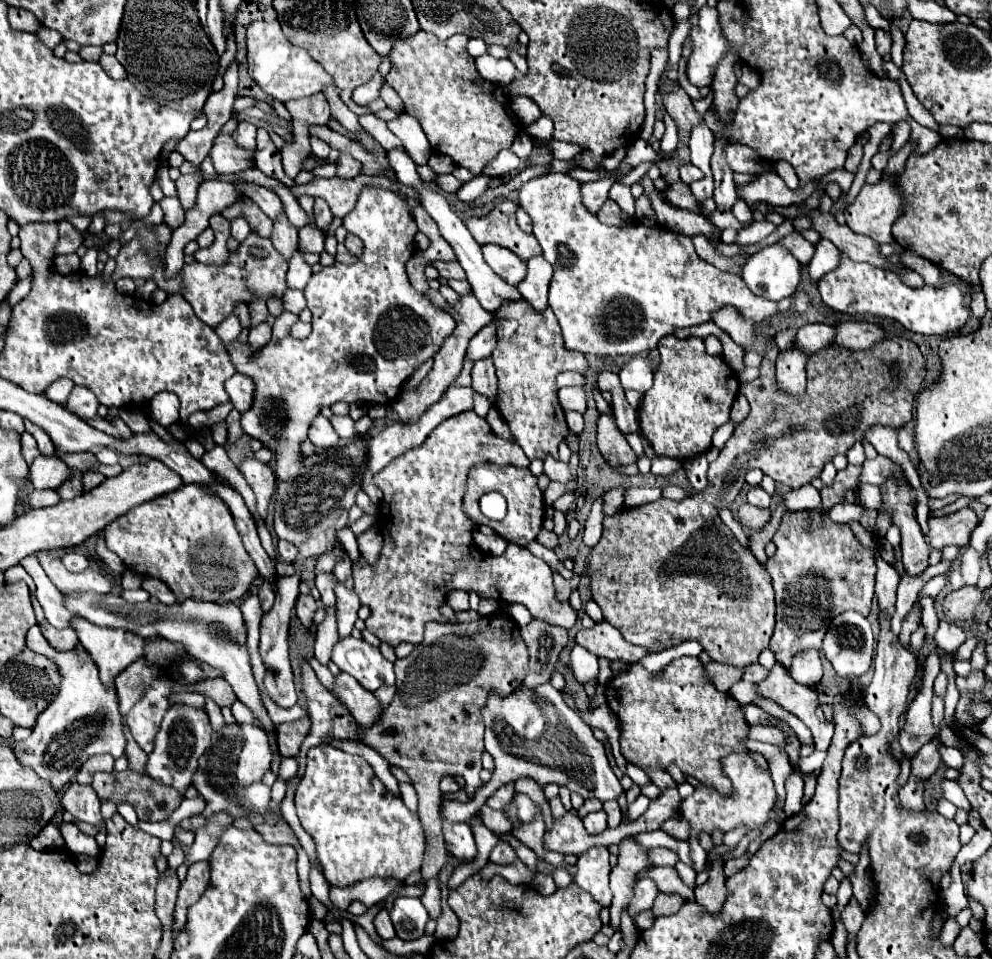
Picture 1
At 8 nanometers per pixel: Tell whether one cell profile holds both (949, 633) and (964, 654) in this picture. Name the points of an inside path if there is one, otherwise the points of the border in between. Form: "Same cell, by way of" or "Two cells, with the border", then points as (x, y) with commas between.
Two cells, with the border (955, 654), (955, 651), (963, 643), (965, 643), (965, 641), (970, 636)

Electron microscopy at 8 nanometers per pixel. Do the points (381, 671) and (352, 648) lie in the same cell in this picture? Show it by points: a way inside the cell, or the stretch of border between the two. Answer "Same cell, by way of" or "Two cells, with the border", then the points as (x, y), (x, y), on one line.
Same cell, by way of (367, 651)

